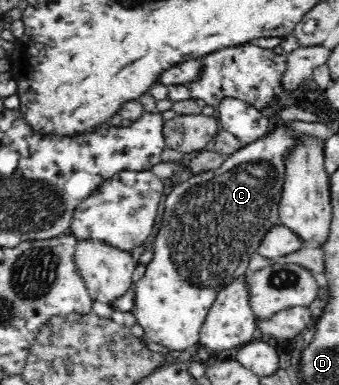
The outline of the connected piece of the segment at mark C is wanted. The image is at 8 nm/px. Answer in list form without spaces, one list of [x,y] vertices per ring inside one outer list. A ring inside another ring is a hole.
[[[283,125],[259,141],[228,155],[219,168],[193,174],[189,180],[173,188],[165,200],[161,227],[153,244],[152,261],[146,266],[144,277],[132,285],[133,308],[130,312],[145,332],[143,339],[172,351],[200,344],[201,327],[220,289],[249,272],[247,264],[251,254],[257,252],[263,236],[275,224],[281,223],[278,207],[285,178],[283,156],[293,148],[293,144],[297,144],[297,140],[297,136]]]

